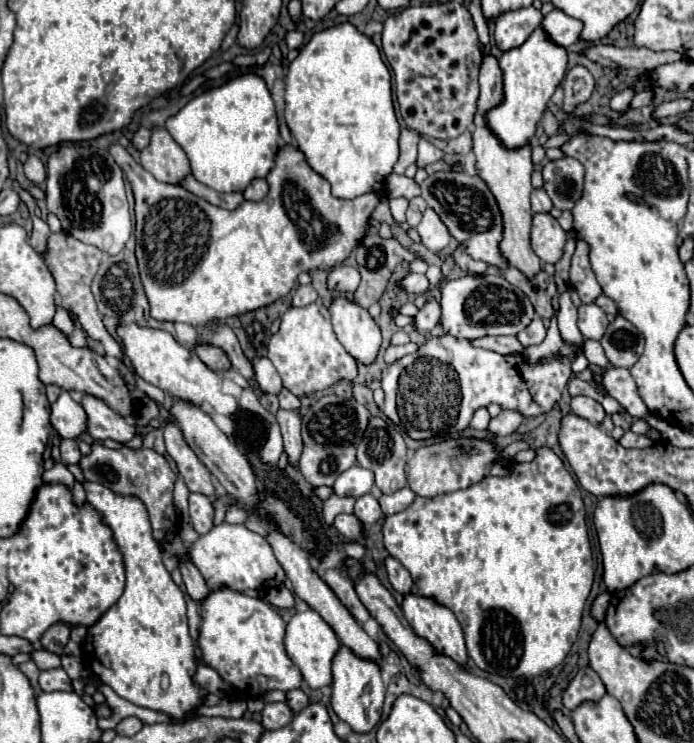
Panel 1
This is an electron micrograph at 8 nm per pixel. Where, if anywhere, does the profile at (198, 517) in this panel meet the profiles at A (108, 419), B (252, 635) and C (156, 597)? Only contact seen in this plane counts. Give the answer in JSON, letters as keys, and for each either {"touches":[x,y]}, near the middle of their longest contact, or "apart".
{"A":"apart","B":"apart","C":"apart"}

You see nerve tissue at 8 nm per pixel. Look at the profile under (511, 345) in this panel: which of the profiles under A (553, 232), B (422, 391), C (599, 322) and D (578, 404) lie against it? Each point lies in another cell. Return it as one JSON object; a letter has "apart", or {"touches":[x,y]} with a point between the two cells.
{"A":"apart","B":{"touches":[494,350]},"C":"apart","D":"apart"}

